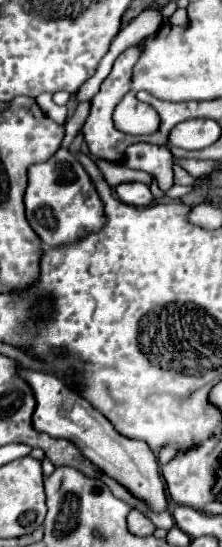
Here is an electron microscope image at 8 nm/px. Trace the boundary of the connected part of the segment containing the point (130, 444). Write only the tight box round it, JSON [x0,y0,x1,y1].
[18,368,168,514]

